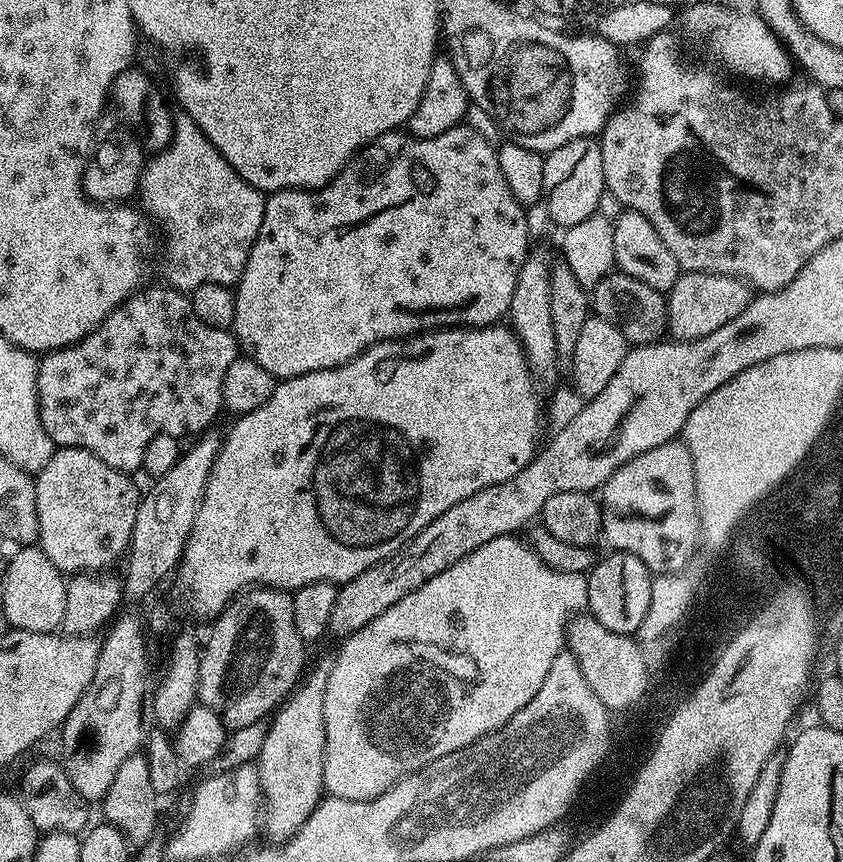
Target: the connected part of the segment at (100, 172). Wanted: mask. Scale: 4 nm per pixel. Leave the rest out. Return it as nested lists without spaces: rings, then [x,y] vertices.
[[[105,114],[100,117],[96,125],[95,144],[90,159],[84,165],[82,178],[84,195],[89,200],[96,204],[110,205],[131,201],[137,195],[140,171],[146,163],[146,151],[145,145],[140,145],[135,135],[137,133],[130,130],[119,115]]]

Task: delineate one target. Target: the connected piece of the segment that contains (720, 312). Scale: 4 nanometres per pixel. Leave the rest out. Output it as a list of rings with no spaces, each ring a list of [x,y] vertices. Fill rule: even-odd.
[[[684,272],[666,294],[668,332],[678,340],[697,340],[706,334],[714,334],[714,330],[718,330],[718,326],[726,326],[730,318],[738,318],[753,298],[753,289],[736,276],[723,276],[717,272]]]

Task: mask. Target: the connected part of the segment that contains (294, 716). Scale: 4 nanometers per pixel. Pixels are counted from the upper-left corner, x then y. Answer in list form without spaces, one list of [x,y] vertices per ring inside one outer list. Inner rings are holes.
[[[328,668],[307,673],[295,690],[277,707],[270,720],[262,750],[254,767],[260,776],[262,832],[272,842],[291,838],[310,818],[325,795],[324,747],[326,746],[326,682]]]

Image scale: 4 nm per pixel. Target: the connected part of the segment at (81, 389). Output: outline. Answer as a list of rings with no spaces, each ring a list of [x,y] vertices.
[[[144,286],[133,292],[130,299],[119,304],[89,336],[82,338],[77,344],[71,344],[65,348],[53,348],[52,351],[43,353],[38,360],[38,406],[42,424],[46,434],[50,434],[53,445],[61,448],[90,450],[90,454],[102,458],[102,462],[106,462],[106,466],[129,474],[135,473],[135,468],[139,469],[143,465],[146,446],[150,446],[150,438],[154,438],[158,434],[185,438],[184,436],[190,435],[191,432],[200,434],[213,427],[211,424],[215,422],[216,415],[224,408],[222,382],[226,378],[226,370],[230,366],[230,362],[238,359],[238,341],[235,335],[226,328],[206,326],[206,322],[202,322],[198,318],[198,314],[194,314],[191,299],[179,288],[148,287]]]

